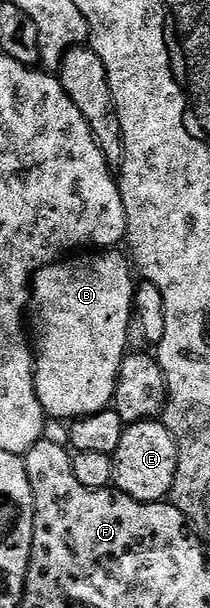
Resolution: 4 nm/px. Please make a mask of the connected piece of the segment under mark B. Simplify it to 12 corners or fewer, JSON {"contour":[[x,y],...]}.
{"contour":[[118,250],[34,275],[47,417],[111,407],[136,287]]}

